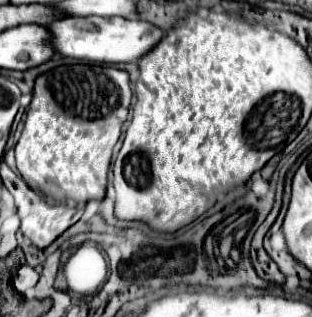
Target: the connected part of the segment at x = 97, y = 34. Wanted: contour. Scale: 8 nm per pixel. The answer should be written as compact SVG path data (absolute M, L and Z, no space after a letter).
M70 16L54 22L50 26L50 32L54 36L52 44L62 56L90 60L90 62L104 62L104 64L138 62L164 38L164 30L160 30L158 26L144 20L126 20L120 16L114 16L114 18Z

